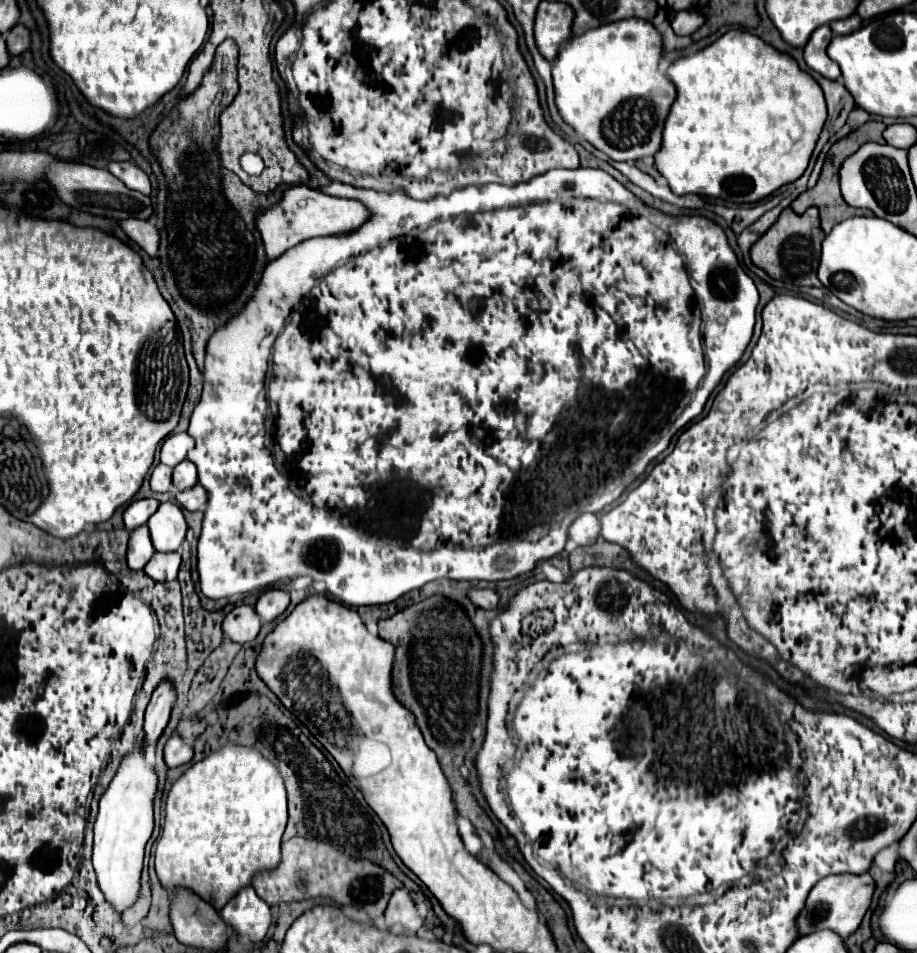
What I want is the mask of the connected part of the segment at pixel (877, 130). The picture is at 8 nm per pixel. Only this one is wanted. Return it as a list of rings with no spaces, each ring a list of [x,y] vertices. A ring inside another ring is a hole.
[[[867,122],[867,124],[859,126],[857,130],[853,130],[849,136],[837,140],[837,142],[831,146],[831,150],[829,150],[829,154],[827,154],[827,158],[825,158],[825,164],[823,164],[821,176],[819,176],[819,180],[817,180],[817,186],[811,188],[811,190],[805,190],[803,194],[797,196],[797,200],[791,204],[793,212],[803,214],[809,206],[817,206],[817,208],[819,208],[819,216],[821,216],[821,228],[823,228],[825,234],[835,226],[835,222],[841,222],[841,220],[845,220],[845,218],[851,218],[851,216],[871,216],[869,210],[859,210],[859,208],[851,208],[851,206],[845,204],[845,200],[843,200],[843,196],[841,196],[841,190],[839,190],[839,170],[841,170],[841,164],[847,160],[847,156],[855,154],[861,144],[865,144],[865,142],[879,142],[879,144],[883,144],[883,142],[885,142],[883,136],[881,136],[883,130],[885,130],[885,124],[883,124],[883,122]]]

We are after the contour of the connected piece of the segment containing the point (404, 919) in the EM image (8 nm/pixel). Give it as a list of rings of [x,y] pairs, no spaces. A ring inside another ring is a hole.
[[[399,888],[393,892],[385,910],[385,922],[387,926],[401,924],[407,932],[417,932],[423,926],[423,918],[417,914],[415,904],[409,898],[405,888]]]

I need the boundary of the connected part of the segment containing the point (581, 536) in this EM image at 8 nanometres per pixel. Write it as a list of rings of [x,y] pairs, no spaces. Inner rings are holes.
[[[583,514],[569,526],[569,540],[577,546],[595,544],[599,536],[599,516],[597,514]]]

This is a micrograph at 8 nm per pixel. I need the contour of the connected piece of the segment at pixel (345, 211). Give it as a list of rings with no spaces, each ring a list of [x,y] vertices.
[[[305,184],[293,186],[283,194],[283,200],[271,206],[267,212],[257,216],[257,228],[263,236],[267,256],[271,260],[283,256],[289,248],[315,238],[315,236],[339,236],[361,228],[371,218],[371,212],[359,200],[329,196],[321,190],[309,188]]]

